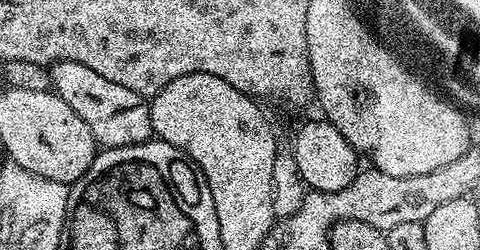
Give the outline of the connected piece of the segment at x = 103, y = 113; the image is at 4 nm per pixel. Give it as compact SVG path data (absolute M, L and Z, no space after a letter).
M54 62L50 67L51 89L82 120L86 120L86 128L96 137L101 147L113 150L123 146L133 146L149 141L153 137L150 120L150 102L138 92L130 92L130 88L122 88L122 84L114 84L114 80L106 80L106 76L86 68L86 64L73 62Z

